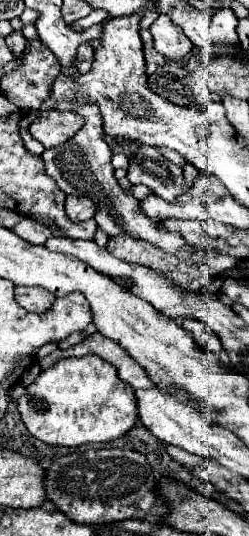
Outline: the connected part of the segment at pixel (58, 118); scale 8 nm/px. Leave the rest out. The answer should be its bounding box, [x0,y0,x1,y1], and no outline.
[30,111,84,149]

